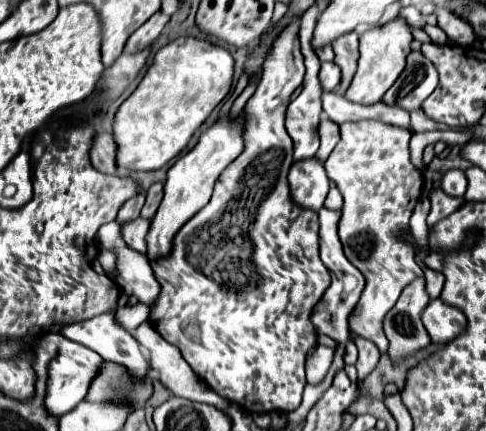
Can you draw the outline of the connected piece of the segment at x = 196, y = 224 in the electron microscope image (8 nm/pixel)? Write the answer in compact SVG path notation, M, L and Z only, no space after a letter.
M299 20L289 22L271 42L271 48L267 52L267 56L263 58L263 72L257 84L255 94L249 98L249 102L245 104L245 112L247 112L247 128L245 128L245 150L243 154L233 160L225 170L223 176L219 176L213 196L209 200L209 204L205 208L201 208L191 222L187 222L173 240L173 248L167 256L161 256L159 260L151 262L151 268L155 272L155 278L161 286L161 292L157 296L157 300L151 306L149 312L149 322L155 324L153 328L171 344L175 344L181 352L183 358L195 368L195 372L199 372L199 376L203 376L203 380L207 382L209 388L213 388L219 396L229 398L233 402L237 402L243 410L247 410L249 414L261 414L261 412L291 412L301 404L301 396L305 390L305 360L307 360L307 352L317 344L317 332L309 320L313 306L321 300L321 296L325 294L325 290L331 284L331 274L325 268L325 264L319 258L319 236L317 236L317 214L315 212L303 212L303 208L295 208L295 204L291 204L289 198L289 184L287 184L287 172L289 166L293 164L293 144L289 134L285 132L285 108L289 104L289 96L291 92L301 86L303 82L303 74L305 74L305 66L303 66L303 54L299 50Z

